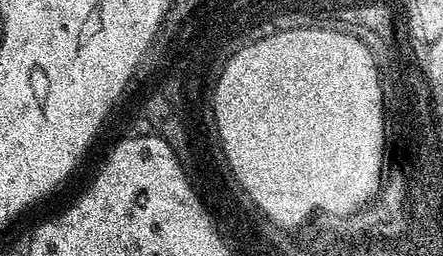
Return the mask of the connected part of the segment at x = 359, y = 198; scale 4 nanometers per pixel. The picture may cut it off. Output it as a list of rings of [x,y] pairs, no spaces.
[[[290,32],[289,35],[275,36],[257,44],[257,47],[241,52],[240,56],[229,64],[228,71],[223,73],[224,79],[212,90],[211,99],[220,150],[224,153],[233,175],[241,177],[245,186],[257,197],[257,203],[261,204],[266,212],[270,212],[273,219],[293,224],[294,221],[301,220],[309,209],[316,212],[329,211],[338,218],[364,208],[381,191],[385,155],[380,151],[381,109],[378,108],[377,79],[373,73],[373,64],[370,64],[369,56],[365,55],[365,48],[362,48],[361,44],[354,43],[354,40],[346,39],[345,36],[327,32]]]

